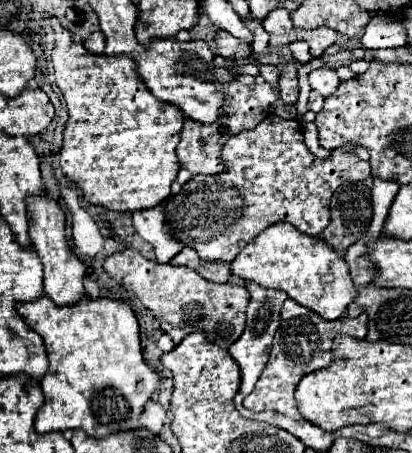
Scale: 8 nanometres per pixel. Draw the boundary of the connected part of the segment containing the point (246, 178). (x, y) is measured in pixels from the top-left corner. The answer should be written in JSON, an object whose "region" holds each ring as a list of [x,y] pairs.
{"region":[[[270,113],[254,129],[242,131],[226,141],[222,149],[222,161],[226,163],[226,171],[216,175],[194,175],[188,183],[182,185],[182,189],[188,191],[166,199],[166,225],[180,243],[196,249],[204,261],[222,263],[232,261],[250,239],[254,239],[262,229],[278,221],[292,223],[298,231],[318,237],[330,223],[330,197],[336,191],[336,187],[344,181],[362,181],[370,177],[370,163],[362,161],[354,153],[354,149],[354,143],[346,143],[334,149],[330,157],[320,159],[312,155],[306,147],[302,127],[296,119],[282,119]]]}

